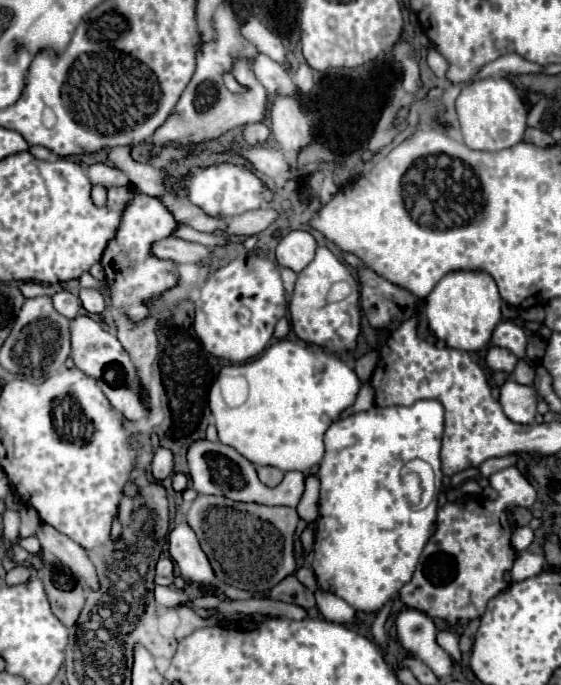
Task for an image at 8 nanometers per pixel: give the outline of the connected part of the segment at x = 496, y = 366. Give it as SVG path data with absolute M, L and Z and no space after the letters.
M492 346L486 354L486 364L494 370L494 372L508 372L512 374L514 372L514 366L516 366L518 358L514 354L510 354L510 350L506 348L498 348L498 346Z

